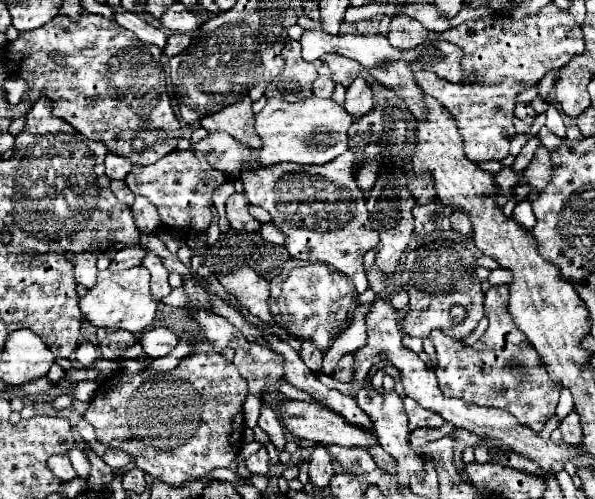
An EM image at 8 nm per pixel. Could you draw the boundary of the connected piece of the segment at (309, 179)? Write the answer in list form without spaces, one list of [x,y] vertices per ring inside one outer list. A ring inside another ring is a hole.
[[[352,150],[324,166],[274,164],[246,170],[242,176],[244,194],[250,204],[270,212],[272,222],[284,232],[288,254],[296,260],[324,262],[352,278],[358,292],[368,288],[362,256],[378,244],[376,230],[368,224],[366,202],[352,176]]]

